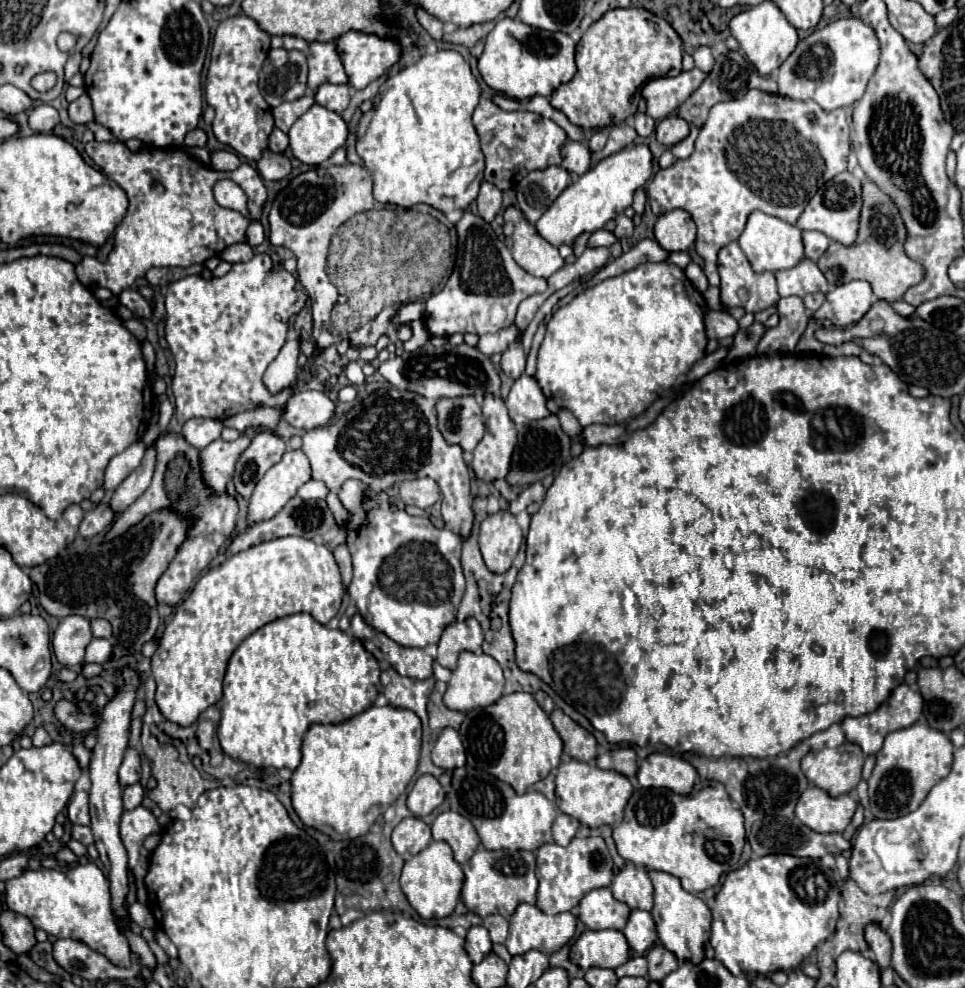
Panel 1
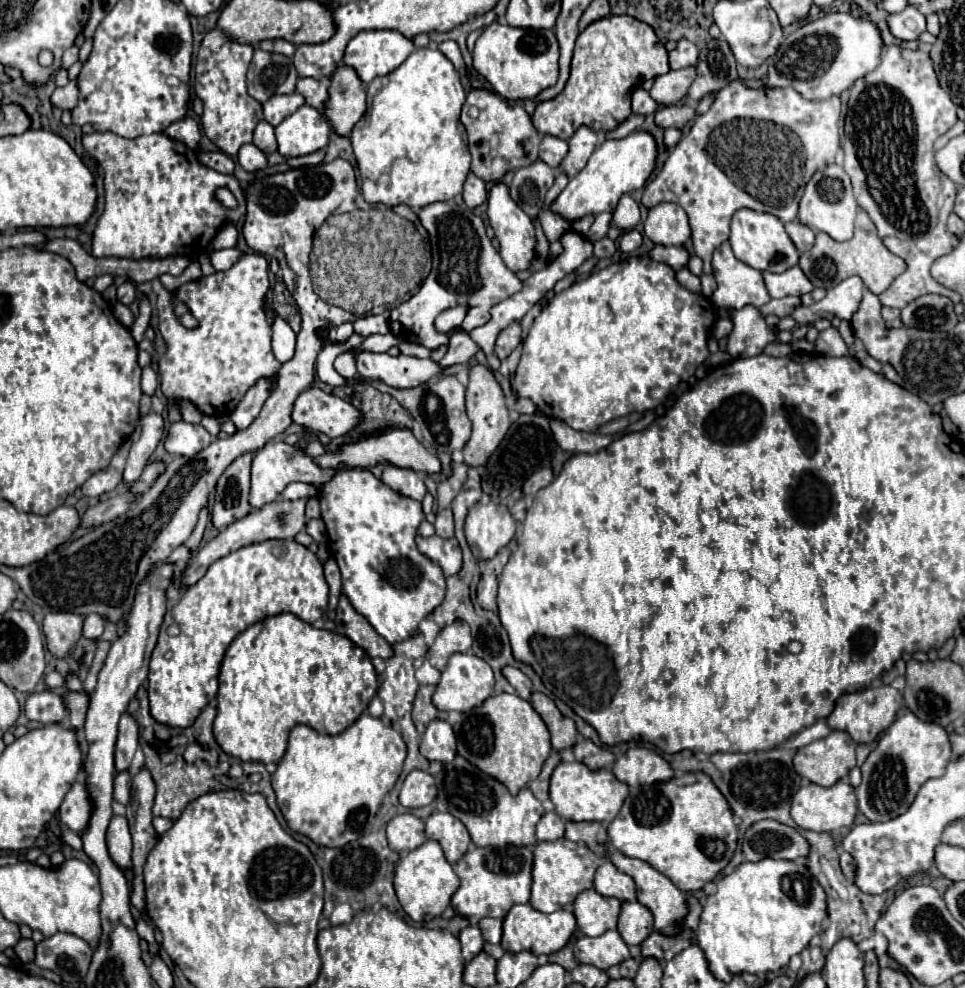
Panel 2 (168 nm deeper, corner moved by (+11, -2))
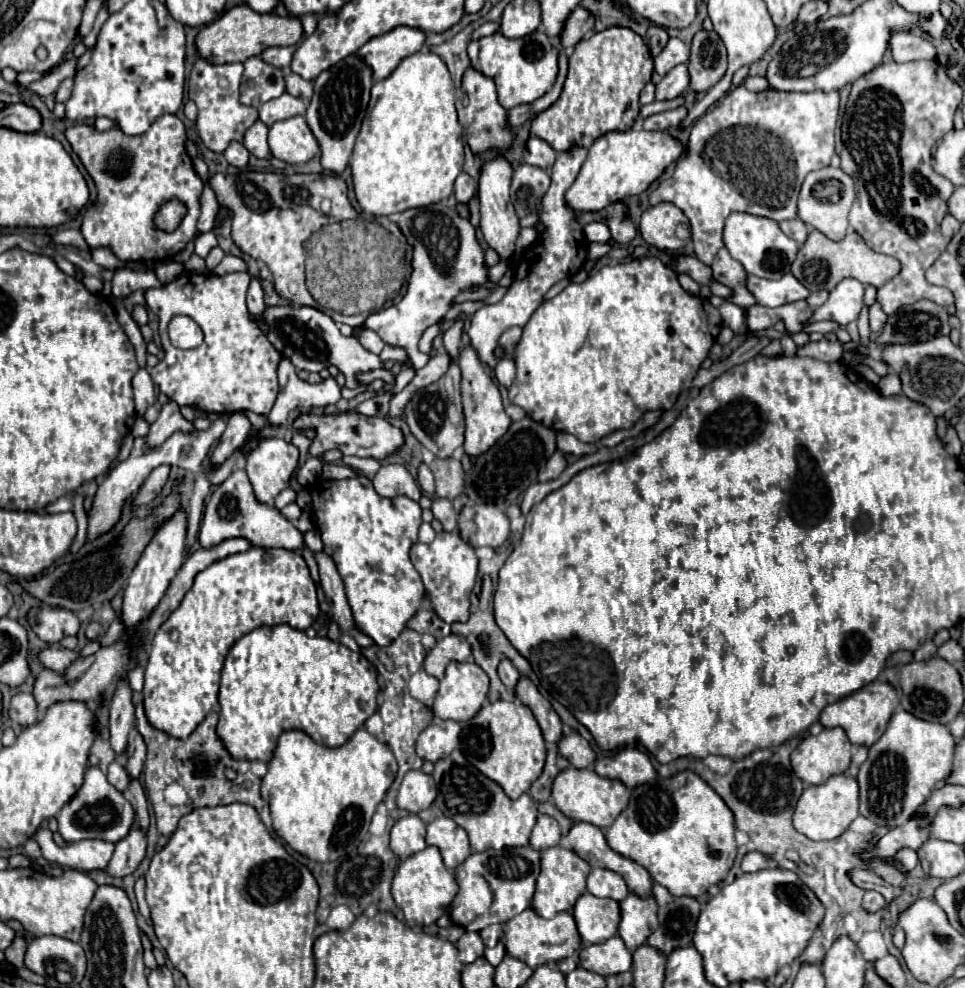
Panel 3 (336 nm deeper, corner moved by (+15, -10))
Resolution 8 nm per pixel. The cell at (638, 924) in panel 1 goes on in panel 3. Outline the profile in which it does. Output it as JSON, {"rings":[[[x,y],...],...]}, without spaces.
{"rings":[[[628,895],[624,901],[620,901],[620,927],[618,935],[622,937],[624,945],[630,953],[634,953],[638,947],[646,945],[648,935],[658,927],[656,917],[656,901],[654,899],[640,899],[636,895]]]}

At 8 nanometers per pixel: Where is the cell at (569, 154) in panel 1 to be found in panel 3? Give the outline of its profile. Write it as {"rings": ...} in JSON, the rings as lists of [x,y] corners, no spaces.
{"rings":[[[530,137],[526,143],[526,151],[524,151],[524,161],[528,165],[536,165],[540,169],[548,169],[552,167],[552,163],[556,161],[556,151],[552,149],[550,143],[544,143],[544,139],[540,137]]]}

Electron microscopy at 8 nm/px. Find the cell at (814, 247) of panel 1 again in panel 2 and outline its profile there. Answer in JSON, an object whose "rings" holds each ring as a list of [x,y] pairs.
{"rings":[[[798,221],[794,223],[786,223],[786,231],[790,235],[790,239],[796,243],[798,251],[808,251],[814,243],[814,231],[808,225],[802,225]]]}

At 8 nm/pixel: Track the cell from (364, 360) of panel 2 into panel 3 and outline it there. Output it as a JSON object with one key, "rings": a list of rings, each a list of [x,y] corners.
{"rings":[[[268,307],[264,311],[264,319],[270,325],[268,339],[270,343],[286,357],[292,359],[292,363],[298,369],[304,371],[322,371],[328,365],[336,365],[340,373],[346,377],[348,389],[358,389],[360,385],[368,385],[374,379],[382,379],[384,383],[394,383],[392,371],[388,371],[380,357],[366,351],[354,335],[344,337],[338,331],[338,325],[322,311],[312,307]]]}

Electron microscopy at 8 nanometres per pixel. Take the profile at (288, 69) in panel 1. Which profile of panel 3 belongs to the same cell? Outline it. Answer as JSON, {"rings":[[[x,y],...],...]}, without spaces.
{"rings":[[[260,57],[244,61],[244,75],[240,87],[240,103],[262,107],[266,101],[280,97],[286,91],[286,71],[264,63]]]}

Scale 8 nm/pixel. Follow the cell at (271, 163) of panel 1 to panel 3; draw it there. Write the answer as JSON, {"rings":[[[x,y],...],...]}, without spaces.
{"rings":[[[230,143],[230,147],[224,151],[224,157],[226,157],[226,161],[230,163],[230,165],[234,165],[234,167],[238,167],[238,169],[242,169],[242,167],[246,167],[248,165],[248,149],[242,145],[242,143]]]}

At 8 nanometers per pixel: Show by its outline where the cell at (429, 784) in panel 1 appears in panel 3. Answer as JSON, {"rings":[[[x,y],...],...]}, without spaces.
{"rings":[[[408,771],[408,775],[404,777],[398,789],[396,803],[400,809],[416,815],[432,805],[432,801],[436,799],[436,793],[438,793],[436,783],[430,775],[422,771]]]}

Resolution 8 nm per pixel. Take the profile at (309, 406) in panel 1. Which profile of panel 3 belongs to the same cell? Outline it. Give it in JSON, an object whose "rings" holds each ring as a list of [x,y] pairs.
{"rings":[[[302,411],[294,421],[294,431],[304,431],[304,429],[316,431],[316,437],[312,439],[312,445],[310,445],[310,453],[314,457],[318,457],[330,449],[338,449],[344,455],[384,459],[386,455],[394,453],[404,443],[402,431],[392,427],[390,423],[386,423],[384,417],[366,417],[358,411],[342,411],[342,413],[330,413],[330,415]]]}

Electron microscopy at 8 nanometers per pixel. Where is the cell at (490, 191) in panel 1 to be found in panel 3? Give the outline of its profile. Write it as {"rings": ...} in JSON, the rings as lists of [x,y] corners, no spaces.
{"rings":[[[460,173],[454,185],[454,195],[458,203],[468,203],[476,195],[476,185],[468,173]]]}

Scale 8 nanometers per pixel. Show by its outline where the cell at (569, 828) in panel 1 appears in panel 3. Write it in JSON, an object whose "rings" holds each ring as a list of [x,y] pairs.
{"rings":[[[538,815],[538,821],[530,835],[530,847],[536,851],[542,851],[548,847],[556,847],[558,843],[560,843],[558,823],[548,815]]]}

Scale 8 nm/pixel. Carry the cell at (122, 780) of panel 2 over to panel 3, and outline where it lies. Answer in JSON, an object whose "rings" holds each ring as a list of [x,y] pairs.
{"rings":[[[112,761],[112,763],[108,765],[108,781],[110,781],[110,783],[112,783],[120,793],[124,793],[124,791],[128,789],[130,779],[128,779],[126,769],[122,767],[120,761]]]}

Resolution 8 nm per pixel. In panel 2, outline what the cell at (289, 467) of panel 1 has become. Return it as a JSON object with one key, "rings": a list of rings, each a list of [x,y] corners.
{"rings":[[[270,441],[266,443],[262,449],[258,449],[254,453],[252,459],[252,491],[250,491],[250,505],[254,509],[264,507],[266,503],[272,503],[274,497],[278,493],[284,491],[284,487],[292,481],[302,481],[302,483],[310,483],[314,487],[322,487],[324,483],[328,483],[328,479],[332,479],[336,471],[334,469],[326,469],[322,471],[306,453],[302,447],[298,445],[288,445],[284,441]]]}

